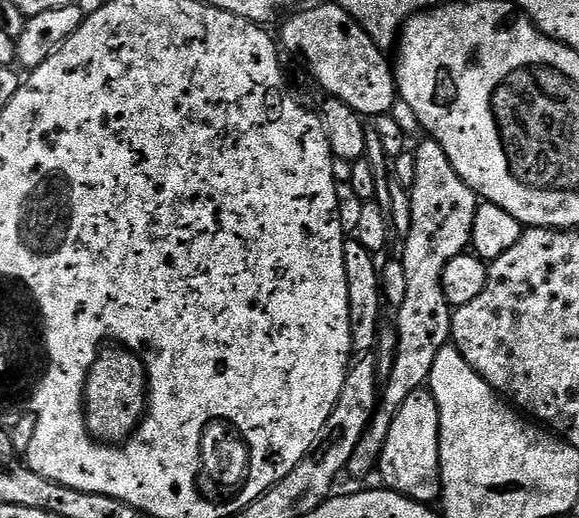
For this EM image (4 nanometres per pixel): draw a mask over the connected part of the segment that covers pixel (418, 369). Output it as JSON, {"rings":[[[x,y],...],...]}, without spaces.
{"rings":[[[429,137],[422,141],[412,151],[416,165],[416,181],[409,188],[412,225],[404,237],[406,248],[400,255],[404,277],[408,277],[408,290],[404,292],[404,301],[396,308],[398,353],[388,373],[387,379],[390,380],[387,383],[385,380],[381,390],[378,410],[374,412],[360,445],[356,445],[356,453],[352,453],[348,475],[354,479],[366,479],[370,474],[375,474],[384,441],[388,441],[388,433],[400,405],[404,405],[412,393],[423,390],[429,384],[436,353],[451,342],[450,330],[454,317],[450,302],[444,295],[442,278],[448,261],[471,246],[472,227],[480,202],[479,196],[463,181],[460,173],[456,173],[452,161],[448,161],[448,153],[440,149],[437,141]]]}

